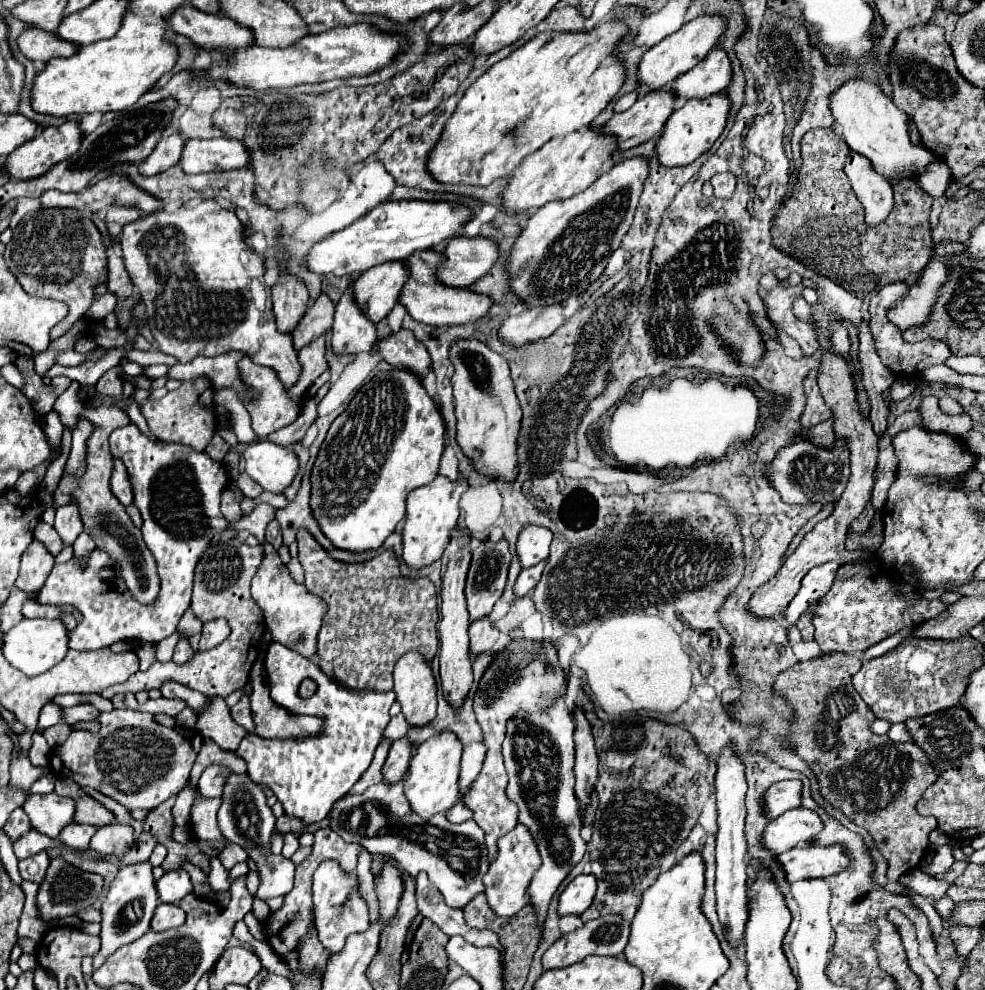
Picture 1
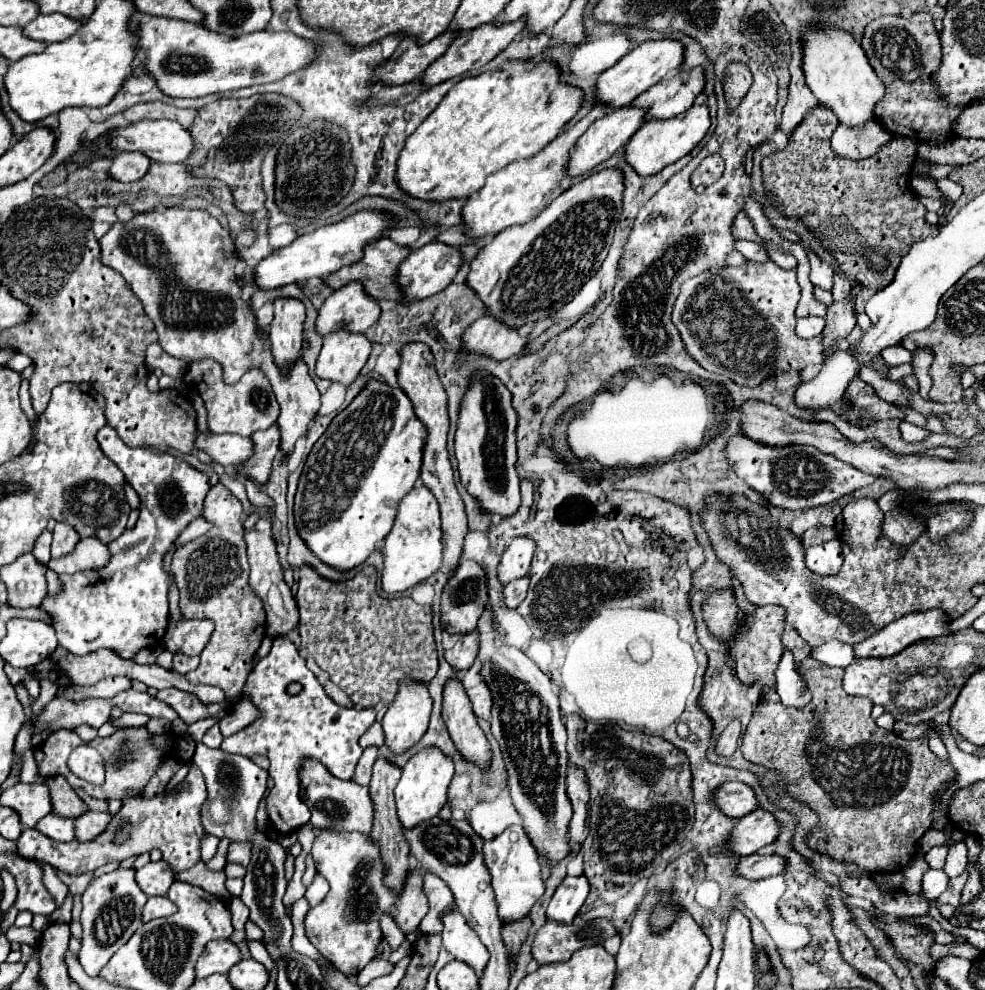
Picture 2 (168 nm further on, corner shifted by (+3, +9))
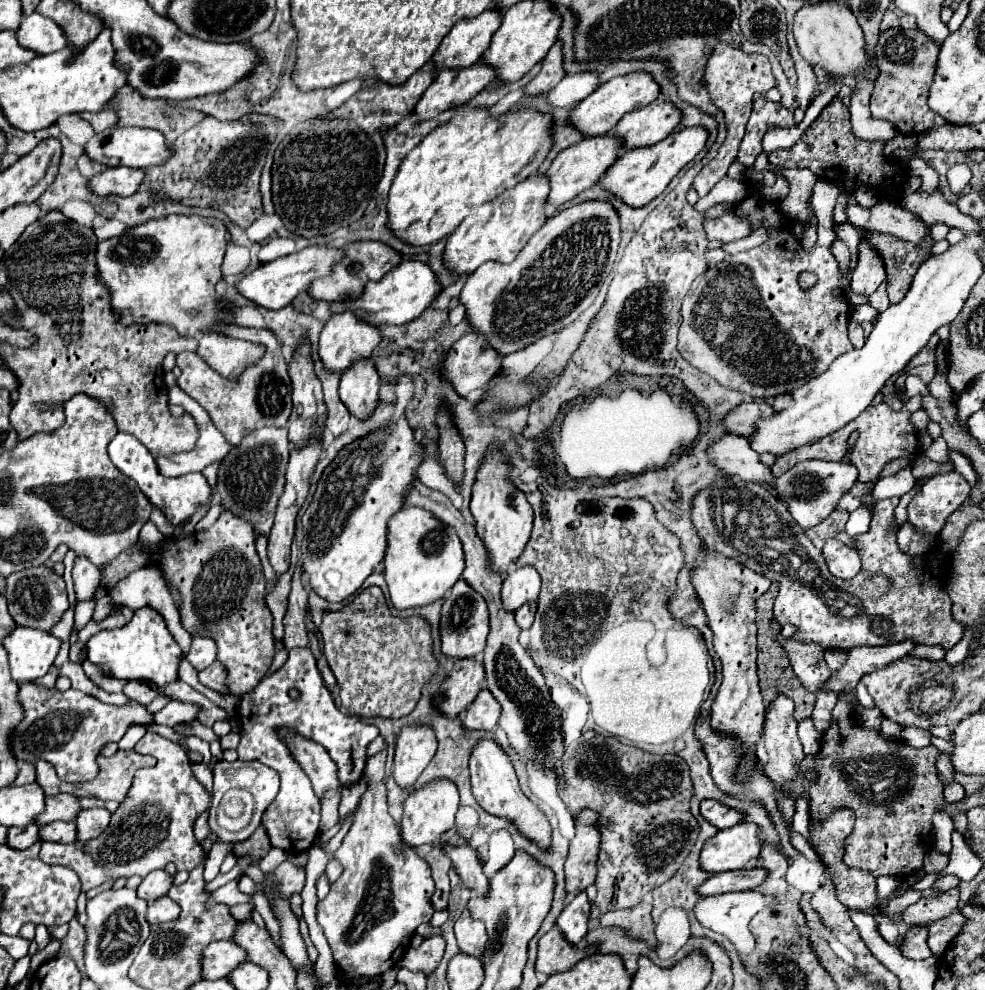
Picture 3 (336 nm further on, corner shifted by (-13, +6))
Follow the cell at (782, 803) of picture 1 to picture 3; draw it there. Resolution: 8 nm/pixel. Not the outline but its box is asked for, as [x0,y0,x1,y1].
[700,800,744,830]

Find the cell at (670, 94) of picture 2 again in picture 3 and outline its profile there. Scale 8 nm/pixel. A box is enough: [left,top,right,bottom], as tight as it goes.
[616,100,682,148]

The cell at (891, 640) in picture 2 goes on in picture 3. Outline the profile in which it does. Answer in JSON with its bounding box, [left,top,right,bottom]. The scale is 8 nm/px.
[826,640,916,694]

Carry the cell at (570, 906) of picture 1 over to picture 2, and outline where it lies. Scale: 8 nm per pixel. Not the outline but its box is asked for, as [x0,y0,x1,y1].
[546,875,590,923]

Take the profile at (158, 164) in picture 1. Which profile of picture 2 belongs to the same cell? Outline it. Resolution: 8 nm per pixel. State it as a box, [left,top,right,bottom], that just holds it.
[108,153,152,183]

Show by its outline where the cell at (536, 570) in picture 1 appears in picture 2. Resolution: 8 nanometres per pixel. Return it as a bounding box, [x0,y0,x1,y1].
[504,577,530,609]

